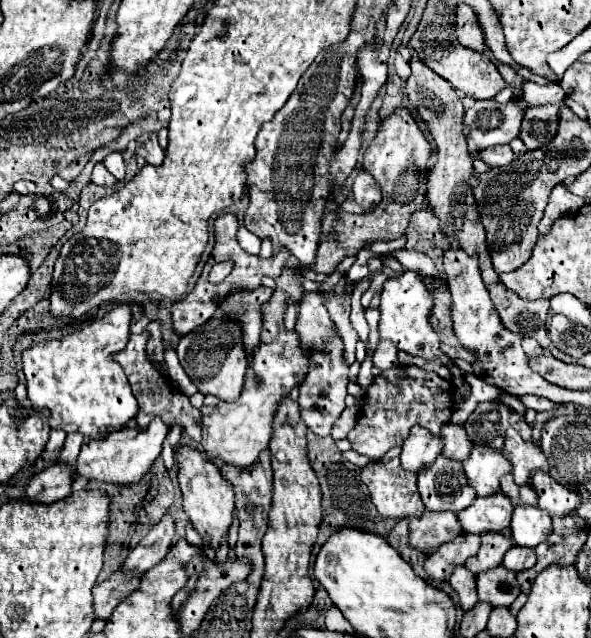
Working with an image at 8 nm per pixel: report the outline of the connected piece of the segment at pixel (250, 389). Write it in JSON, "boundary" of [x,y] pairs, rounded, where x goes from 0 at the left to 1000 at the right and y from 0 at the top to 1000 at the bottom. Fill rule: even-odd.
{"boundary":[[[479,423],[472,436],[465,436],[469,448],[465,458],[459,464],[459,470],[452,473],[452,480],[445,480],[445,520],[442,520],[442,536],[438,545],[431,549],[431,558],[425,564],[425,574],[418,577],[415,586],[415,605],[411,614],[404,621],[401,630],[371,630],[367,636],[343,636],[340,639],[340,677],[343,677],[343,702],[350,708],[354,721],[374,718],[381,727],[394,727],[404,734],[425,734],[428,727],[435,727],[438,712],[452,702],[455,687],[459,687],[459,665],[462,665],[462,649],[469,643],[469,633],[479,621],[486,621],[492,614],[492,608],[513,596],[513,589],[519,586],[519,555],[513,552],[513,542],[506,536],[506,527],[499,517],[486,520],[479,511],[479,489],[486,483],[486,470],[499,470],[506,476],[509,461],[513,461],[513,448],[503,436],[506,423]]]}

